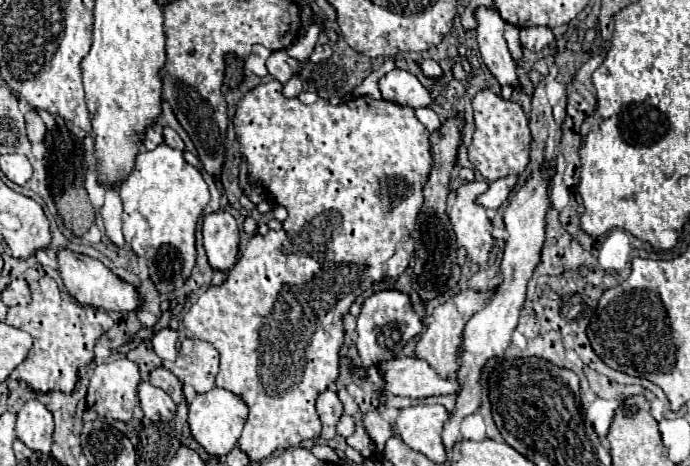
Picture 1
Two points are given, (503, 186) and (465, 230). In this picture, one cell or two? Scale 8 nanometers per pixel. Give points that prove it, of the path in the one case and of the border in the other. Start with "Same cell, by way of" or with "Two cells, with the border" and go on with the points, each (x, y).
Two cells, with the border (489, 182), (486, 192), (483, 192), (475, 200), (479, 206), (484, 207), (489, 212)

